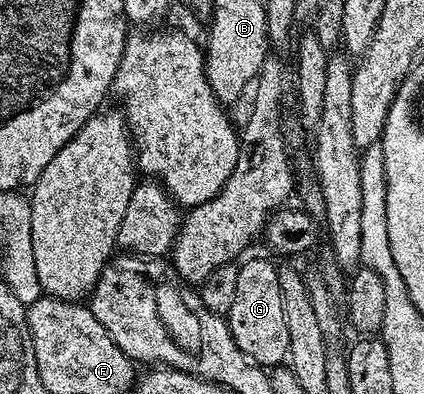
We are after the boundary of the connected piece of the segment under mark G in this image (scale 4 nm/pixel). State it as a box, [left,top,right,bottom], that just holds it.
[227,258,289,368]

